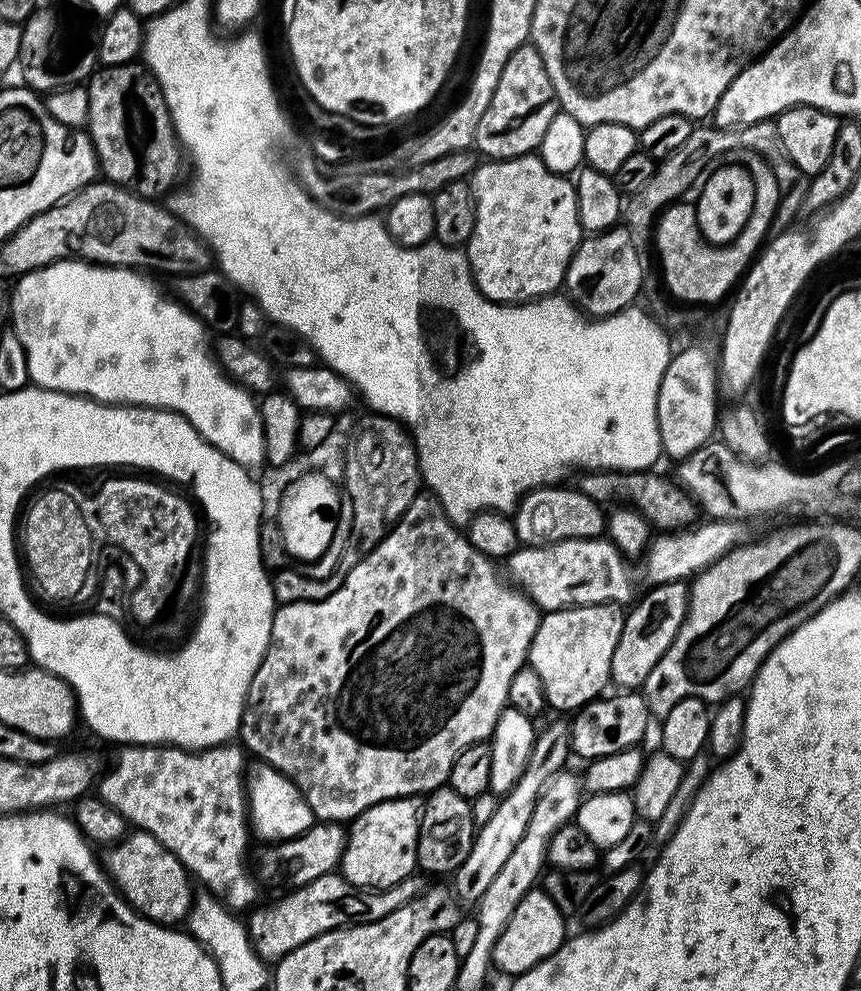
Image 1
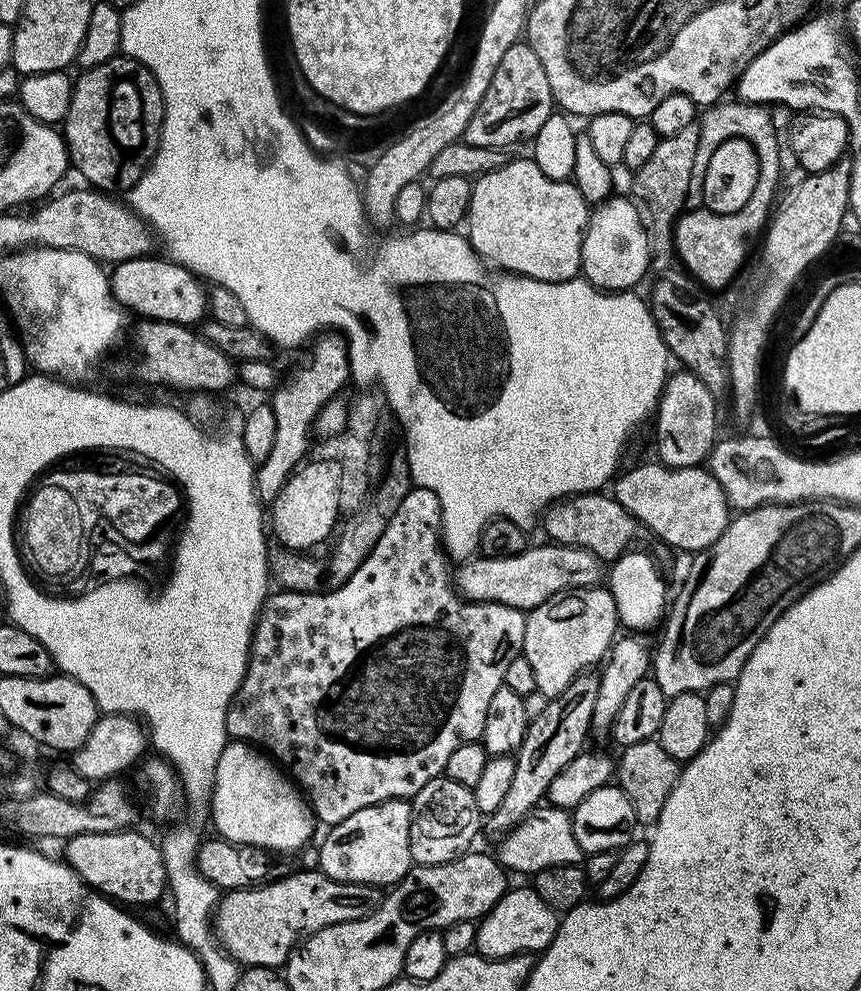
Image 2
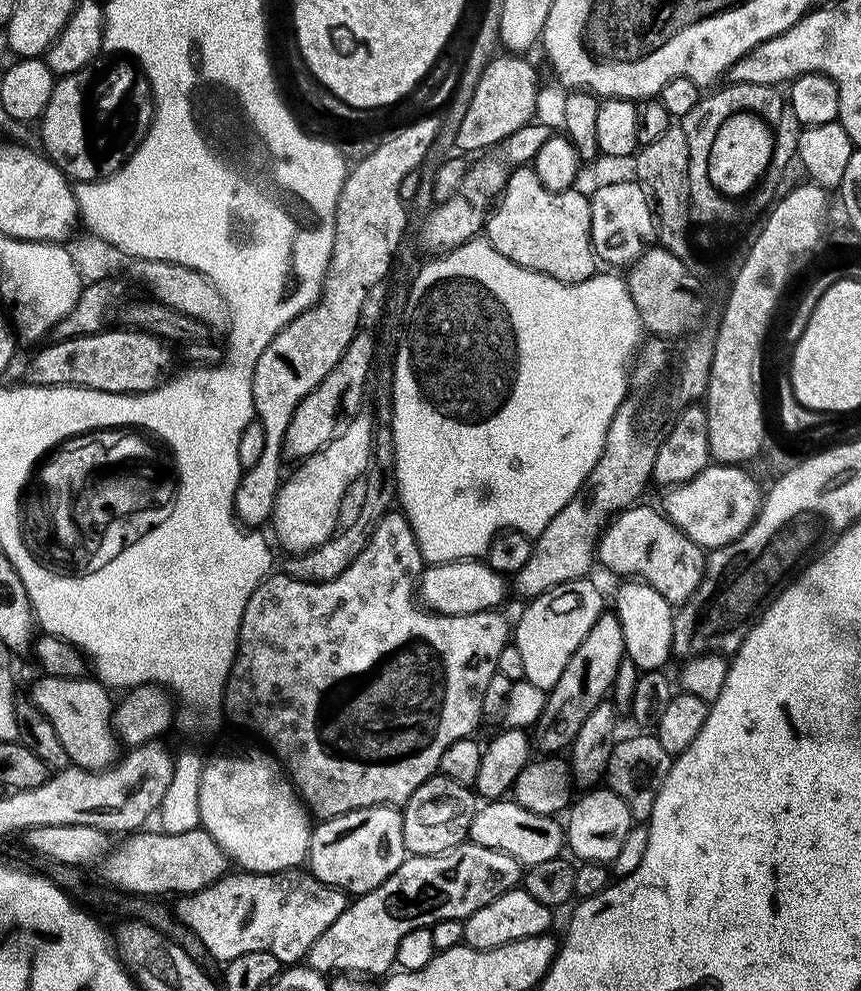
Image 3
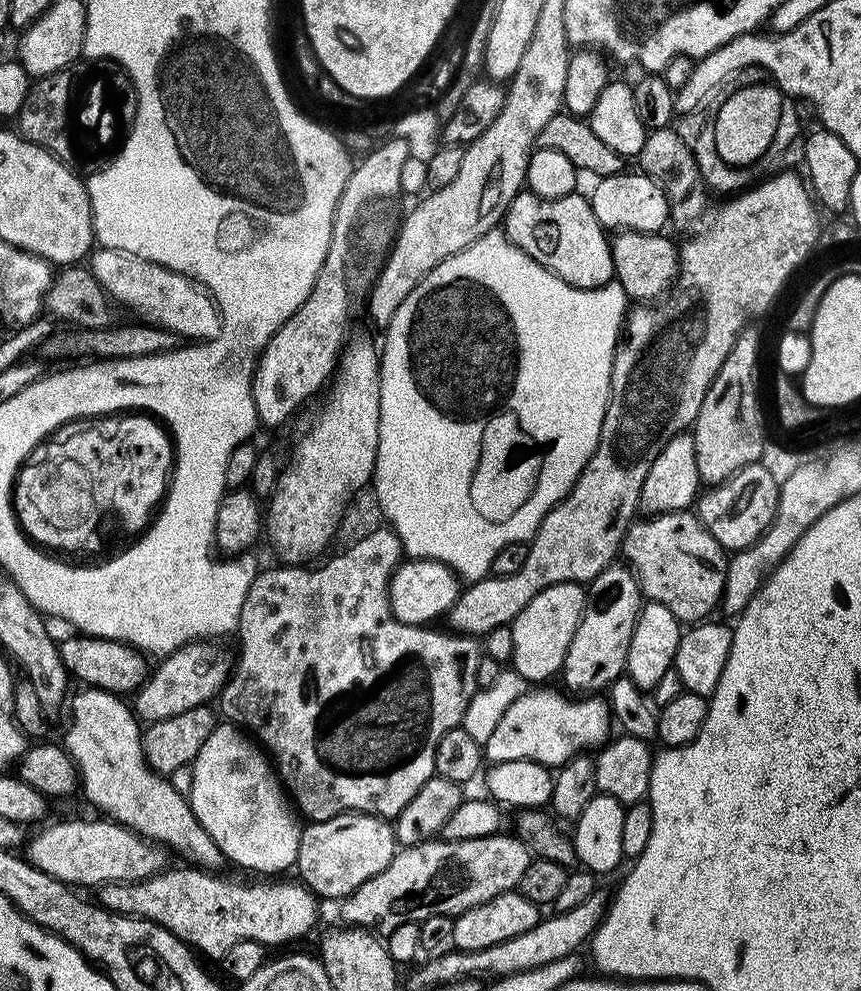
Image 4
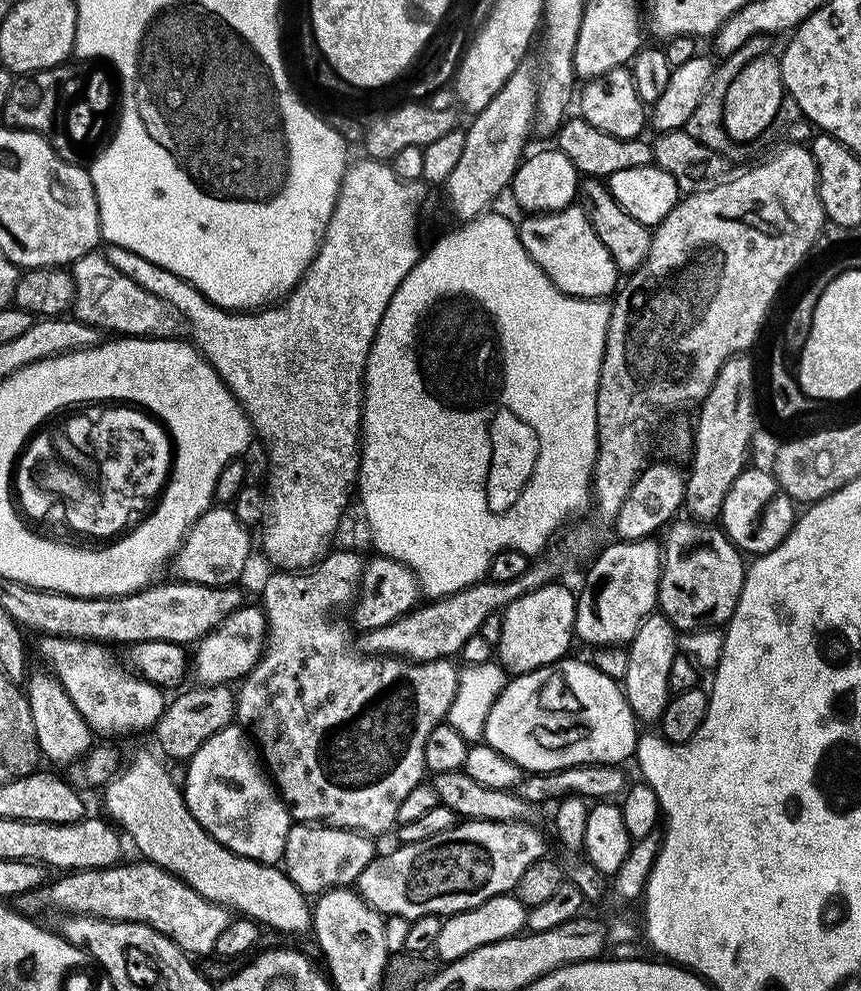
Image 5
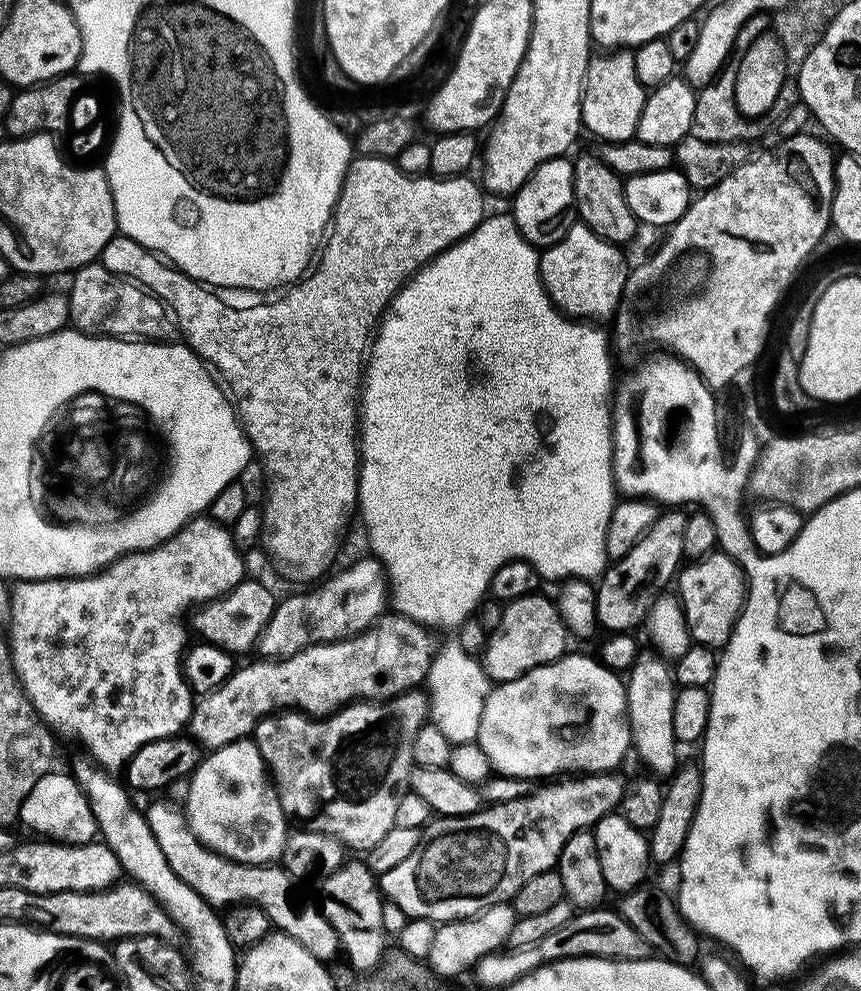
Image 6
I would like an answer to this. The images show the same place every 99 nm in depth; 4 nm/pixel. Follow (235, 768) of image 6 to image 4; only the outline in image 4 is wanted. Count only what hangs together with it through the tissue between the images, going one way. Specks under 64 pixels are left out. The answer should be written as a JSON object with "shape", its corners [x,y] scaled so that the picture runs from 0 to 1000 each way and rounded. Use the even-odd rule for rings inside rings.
{"shape":[[[274,737],[266,747],[245,745],[235,749],[233,756],[230,757],[221,774],[223,777],[221,800],[223,816],[230,829],[235,829],[239,842],[249,846],[261,869],[269,871],[271,868],[276,875],[289,876],[293,880],[330,880],[343,873],[351,831],[344,828],[345,820],[332,806],[331,796],[308,756],[287,738]]]}

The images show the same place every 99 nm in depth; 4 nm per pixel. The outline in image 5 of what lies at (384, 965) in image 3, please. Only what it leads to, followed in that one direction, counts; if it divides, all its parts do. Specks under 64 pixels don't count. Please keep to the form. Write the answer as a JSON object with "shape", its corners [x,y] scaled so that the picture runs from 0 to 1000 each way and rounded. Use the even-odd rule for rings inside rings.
{"shape":[[[545,826],[531,830],[519,840],[509,841],[480,852],[470,851],[452,864],[433,867],[418,879],[416,899],[426,912],[447,925],[469,924],[475,930],[487,924],[519,926],[531,920],[544,920],[560,914],[569,906],[593,901],[602,886],[621,868],[633,863],[632,848],[627,840],[613,829]]]}

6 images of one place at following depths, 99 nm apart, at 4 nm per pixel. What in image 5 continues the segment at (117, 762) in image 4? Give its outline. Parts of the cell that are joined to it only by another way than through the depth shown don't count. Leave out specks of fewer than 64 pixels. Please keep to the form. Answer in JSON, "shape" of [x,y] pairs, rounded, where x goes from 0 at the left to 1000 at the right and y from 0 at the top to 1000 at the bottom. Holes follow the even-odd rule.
{"shape":[[[156,760],[153,771],[145,770],[118,795],[120,818],[127,819],[124,822],[142,840],[144,835],[143,843],[153,847],[154,854],[167,863],[164,865],[173,872],[201,880],[211,890],[230,898],[235,906],[262,917],[275,916],[276,921],[302,934],[312,932],[325,940],[357,941],[360,912],[353,909],[354,901],[348,893],[334,885],[333,879],[278,864],[253,851],[225,825],[225,821],[221,821],[214,812],[210,792],[200,786],[194,774],[190,776],[186,772],[187,764],[180,761]]]}

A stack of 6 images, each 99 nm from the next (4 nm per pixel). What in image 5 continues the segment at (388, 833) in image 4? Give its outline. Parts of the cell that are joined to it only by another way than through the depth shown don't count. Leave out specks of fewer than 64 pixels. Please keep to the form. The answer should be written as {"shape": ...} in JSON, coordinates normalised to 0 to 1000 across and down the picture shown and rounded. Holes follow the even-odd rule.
{"shape":[[[348,831],[346,838],[336,840],[332,846],[328,872],[334,885],[348,893],[350,897],[359,901],[362,899],[362,902],[370,902],[391,894],[412,893],[417,889],[418,879],[432,871],[434,861],[432,852],[427,849],[431,847],[427,846],[419,847],[423,849],[419,850],[418,857],[409,860],[408,854],[404,853],[404,844],[405,841],[398,836]]]}

